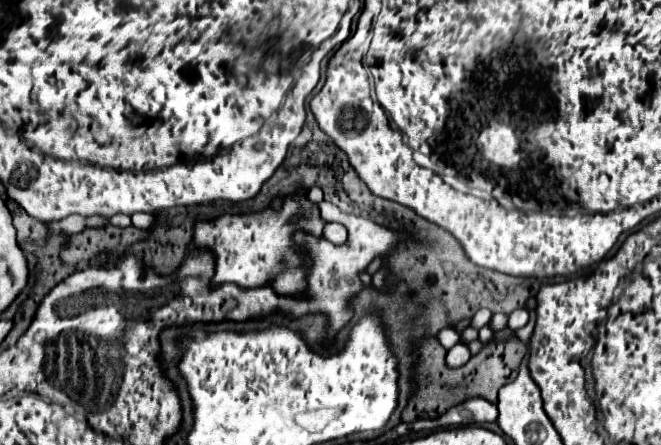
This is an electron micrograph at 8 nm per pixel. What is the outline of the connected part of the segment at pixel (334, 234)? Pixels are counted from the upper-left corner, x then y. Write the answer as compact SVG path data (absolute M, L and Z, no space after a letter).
M330 222L325 225L323 236L330 242L336 245L341 245L347 240L348 232L342 224Z

